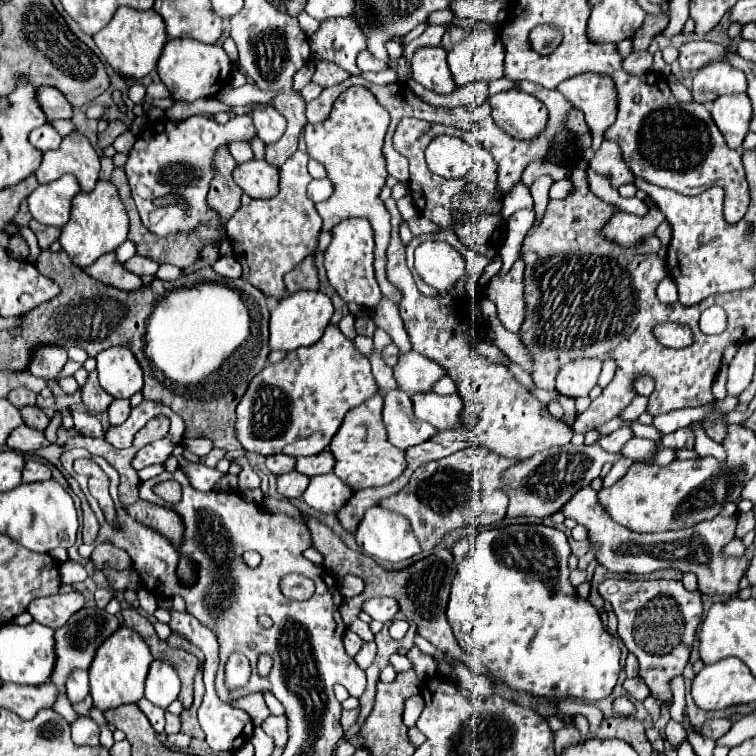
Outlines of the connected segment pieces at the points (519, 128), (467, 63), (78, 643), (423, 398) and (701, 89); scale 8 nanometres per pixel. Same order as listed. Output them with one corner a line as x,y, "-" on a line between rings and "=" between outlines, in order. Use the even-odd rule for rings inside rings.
504,91
492,95
488,103
496,125
516,139
530,139
546,127
546,107
528,93
=
470,31
466,39
448,53
448,65
456,87
476,81
496,81
504,77
502,41
496,33
=
84,607
80,609
76,615
72,615
72,619
56,631
56,655
58,655
58,661
56,661
56,669
52,673
52,683
56,683
56,687
60,689
60,697
54,705
54,711
60,713
68,723
72,723
78,713
72,709
70,701
66,699
66,693
64,693
64,683
66,683
66,677
74,671
74,669
88,669
92,659
94,659
94,653
98,649
98,645
102,645
116,629
120,627
118,619
110,613
106,613
104,609
90,609
90,607
=
434,391
416,393
412,395
412,405
414,405
414,415
422,421
432,423
438,431
460,427
462,401
456,393
454,395
438,395
=
712,61
704,65
694,75
692,81
692,97
704,105
710,105
720,95
744,91
746,91
746,75
726,61

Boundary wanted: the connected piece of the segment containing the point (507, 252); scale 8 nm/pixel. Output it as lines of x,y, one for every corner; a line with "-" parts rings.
520,209
514,215
510,215
504,223
504,239
502,239
502,247
500,247
500,257
502,257
502,271
500,275
508,273
510,267
514,265
514,261
520,257
520,247
522,247
522,239
526,237
528,229
534,225
536,221
536,213
534,209

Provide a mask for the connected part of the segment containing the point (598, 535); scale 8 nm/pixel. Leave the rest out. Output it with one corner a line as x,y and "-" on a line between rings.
592,487
580,489
562,509
562,513
588,529
588,543
598,545
596,561
612,573
636,573
648,575
658,569
678,569
682,573
694,573
698,579
698,589
702,595
736,595
738,583
746,573
748,559
744,557
724,557
722,549
734,539
736,529
736,505
728,503
714,519
702,521
690,529
666,531
666,533
634,533
608,517
608,513
598,503
598,495

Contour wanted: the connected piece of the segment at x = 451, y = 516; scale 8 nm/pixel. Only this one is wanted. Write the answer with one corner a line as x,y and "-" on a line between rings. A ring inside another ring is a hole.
468,447
446,459
432,461
414,471
410,483
396,495
382,499
380,505
410,519
412,529
424,551
432,551
444,535
464,525
494,525
506,517
508,495
504,495
504,469
520,463
520,459
500,457
484,447

